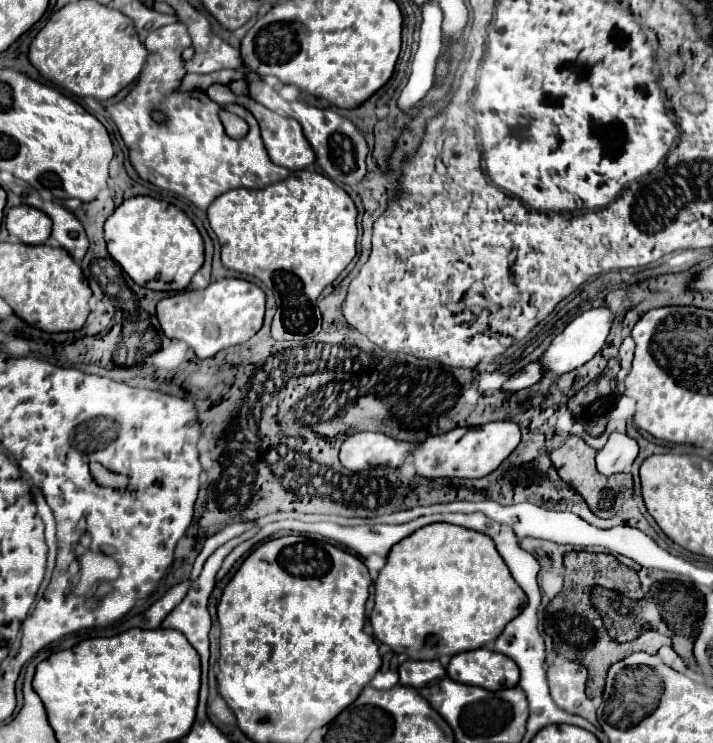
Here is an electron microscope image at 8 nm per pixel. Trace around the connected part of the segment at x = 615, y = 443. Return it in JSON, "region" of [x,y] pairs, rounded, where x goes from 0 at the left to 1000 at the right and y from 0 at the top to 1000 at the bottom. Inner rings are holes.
{"region":[[[857,583],[849,602],[837,607],[837,634],[846,639],[877,637],[885,631],[893,610],[896,602],[888,588],[874,583]]]}

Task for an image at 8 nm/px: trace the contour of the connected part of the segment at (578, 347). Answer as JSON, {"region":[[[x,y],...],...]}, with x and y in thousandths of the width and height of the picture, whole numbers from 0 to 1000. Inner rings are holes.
{"region":[[[837,413],[837,416],[826,416],[815,424],[809,424],[795,440],[790,448],[784,448],[773,467],[767,470],[767,475],[756,483],[762,489],[762,497],[764,502],[795,502],[801,497],[809,497],[815,491],[820,491],[826,483],[832,483],[832,478],[849,464],[849,456],[854,451],[854,443],[857,443],[857,435],[860,435],[860,421],[854,413]]]}

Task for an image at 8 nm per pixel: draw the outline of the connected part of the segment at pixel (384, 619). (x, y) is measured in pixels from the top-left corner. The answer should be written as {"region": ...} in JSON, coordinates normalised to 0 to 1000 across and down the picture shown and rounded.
{"region":[[[607,704],[562,725],[546,742],[543,758],[526,782],[526,817],[518,833],[526,857],[554,879],[568,879],[574,887],[604,887],[604,882],[616,887],[619,882],[633,884],[694,863],[734,814],[736,798],[717,777],[689,723],[644,707]]]}

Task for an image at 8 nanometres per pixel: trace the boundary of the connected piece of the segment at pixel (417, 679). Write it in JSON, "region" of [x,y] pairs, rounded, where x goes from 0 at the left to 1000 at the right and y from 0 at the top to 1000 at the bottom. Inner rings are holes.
{"region":[[[568,890],[560,895],[560,919],[574,925],[596,925],[624,911],[624,898],[616,890]]]}

